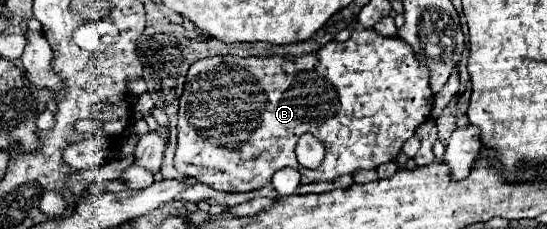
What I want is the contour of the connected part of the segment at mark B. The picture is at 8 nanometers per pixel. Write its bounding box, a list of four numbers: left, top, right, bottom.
[175,25,431,191]

